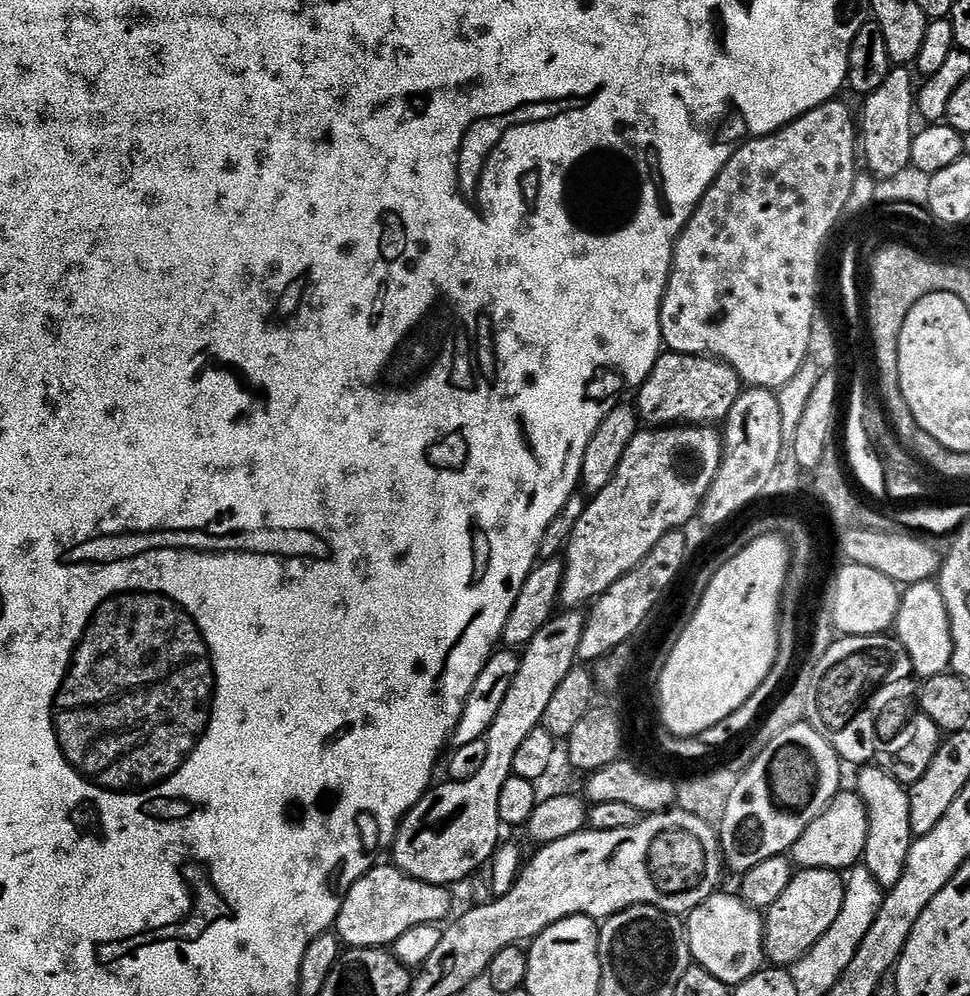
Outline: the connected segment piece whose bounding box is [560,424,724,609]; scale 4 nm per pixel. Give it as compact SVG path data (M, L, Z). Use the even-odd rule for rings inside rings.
M706 424L648 426L637 431L630 446L626 446L626 454L622 454L622 462L618 462L614 478L610 478L610 486L595 493L587 501L585 512L574 526L564 560L560 604L565 609L583 609L607 588L614 586L614 582L621 580L627 572L635 570L666 533L683 529L683 524L690 523L692 519L695 521L723 457L723 435L715 427Z

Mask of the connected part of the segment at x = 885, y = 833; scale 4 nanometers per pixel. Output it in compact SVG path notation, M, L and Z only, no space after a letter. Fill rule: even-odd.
M864 766L859 769L860 777L854 785L855 791L868 807L868 833L862 863L874 874L880 887L887 890L893 888L902 878L906 858L912 849L913 835L910 826L909 789L899 784L884 768L879 766Z

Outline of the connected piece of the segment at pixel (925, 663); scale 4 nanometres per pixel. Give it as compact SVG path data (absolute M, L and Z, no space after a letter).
M923 580L917 584L909 584L903 589L894 635L902 642L902 646L906 646L906 654L910 654L910 662L913 663L917 677L942 676L951 669L952 631L939 583Z

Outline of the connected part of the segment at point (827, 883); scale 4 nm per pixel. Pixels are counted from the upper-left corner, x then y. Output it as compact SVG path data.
M801 868L793 875L790 886L764 916L764 954L773 965L791 966L803 960L818 938L834 926L834 918L842 910L845 883L845 877L834 868Z

